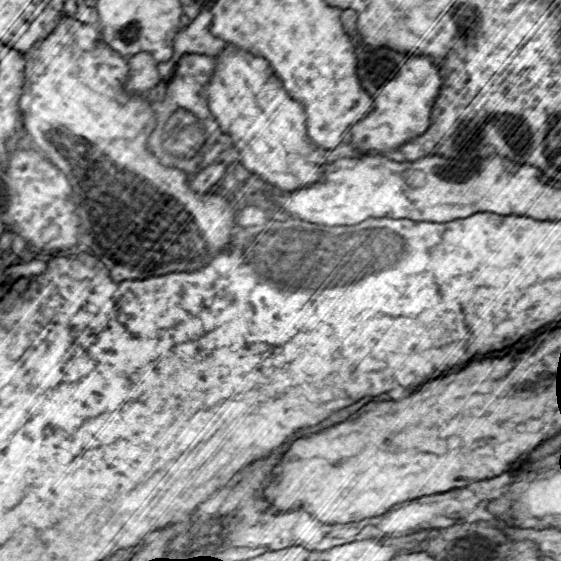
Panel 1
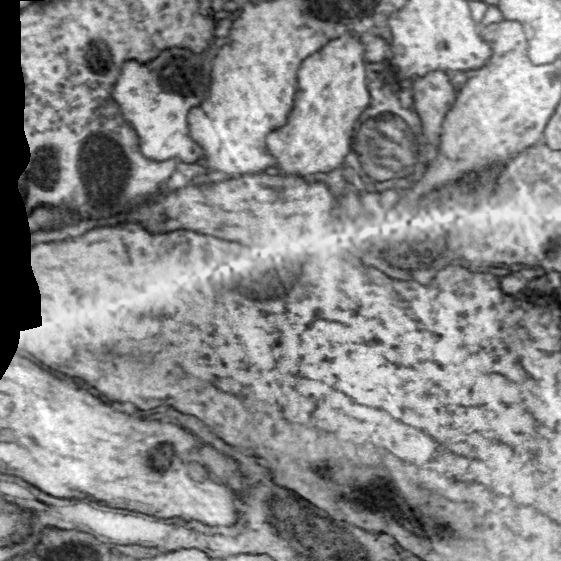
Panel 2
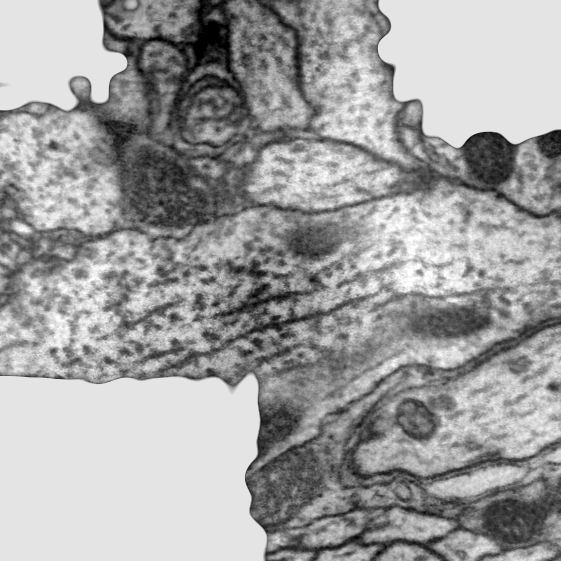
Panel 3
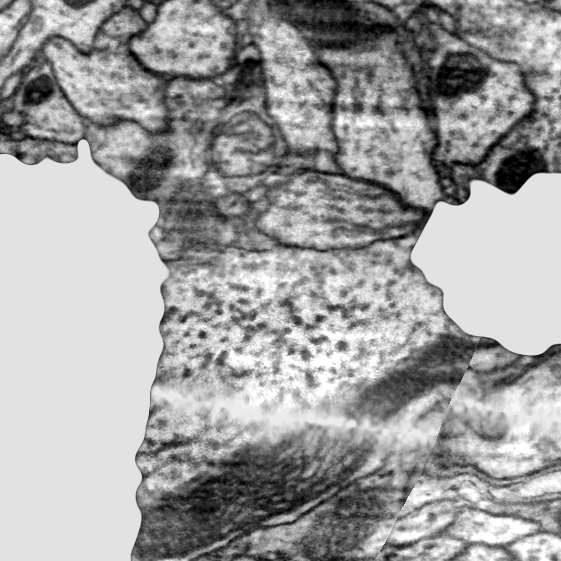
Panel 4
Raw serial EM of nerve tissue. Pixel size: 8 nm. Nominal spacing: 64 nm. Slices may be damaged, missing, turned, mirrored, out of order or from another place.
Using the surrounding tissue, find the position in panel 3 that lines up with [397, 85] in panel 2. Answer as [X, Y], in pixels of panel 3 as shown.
[199, 50]

